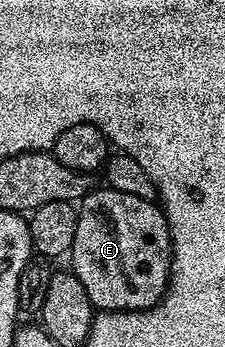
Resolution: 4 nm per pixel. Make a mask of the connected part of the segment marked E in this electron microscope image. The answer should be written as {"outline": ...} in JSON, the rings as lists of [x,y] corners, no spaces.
{"outline":[[[107,186],[93,187],[78,204],[70,259],[70,270],[78,282],[86,286],[93,309],[101,312],[144,312],[164,297],[172,274],[172,239],[168,219],[153,201],[134,194],[122,194]]]}

